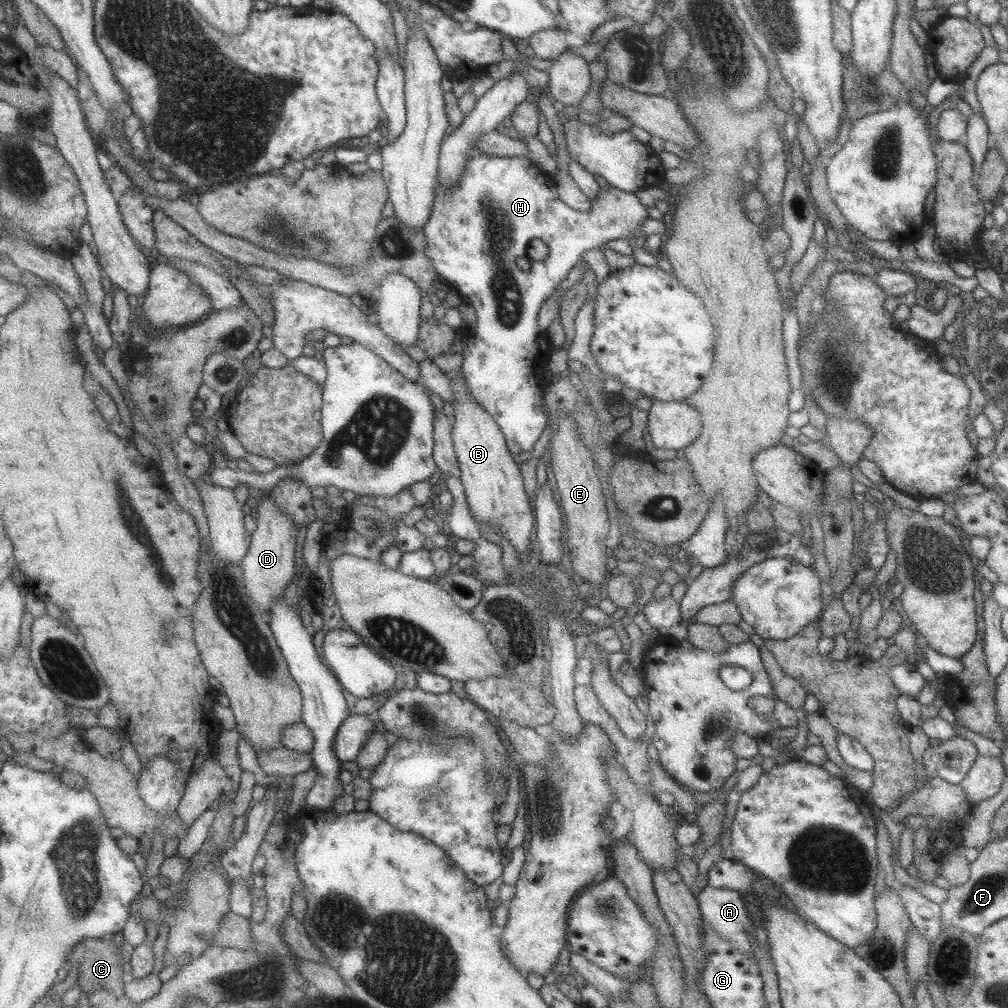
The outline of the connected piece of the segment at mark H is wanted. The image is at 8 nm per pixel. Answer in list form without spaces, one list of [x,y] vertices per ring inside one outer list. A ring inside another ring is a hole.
[[[479,154],[465,162],[457,184],[453,184],[451,189],[445,191],[441,184],[437,186],[431,215],[422,229],[426,243],[424,256],[436,275],[454,286],[463,301],[475,310],[473,336],[458,342],[458,350],[463,354],[460,376],[465,380],[475,402],[498,424],[509,454],[518,456],[520,452],[532,450],[546,421],[542,410],[542,394],[551,348],[545,333],[536,324],[539,306],[582,260],[586,250],[602,248],[604,243],[611,240],[631,237],[648,215],[645,206],[640,204],[633,193],[611,186],[600,188],[598,198],[591,201],[592,209],[589,212],[581,213],[568,208],[557,197],[552,177],[527,156]],[[531,240],[541,240],[547,246],[547,257],[529,261],[530,268],[524,272],[517,268],[515,261],[525,257]]]

